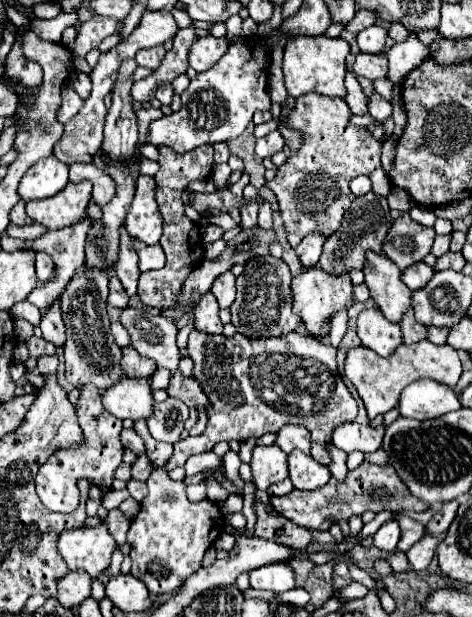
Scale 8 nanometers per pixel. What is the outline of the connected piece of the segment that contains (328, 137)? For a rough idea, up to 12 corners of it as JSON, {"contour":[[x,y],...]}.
{"contour":[[304,94],[300,148],[268,182],[288,242],[330,236],[380,166],[338,96]]}

